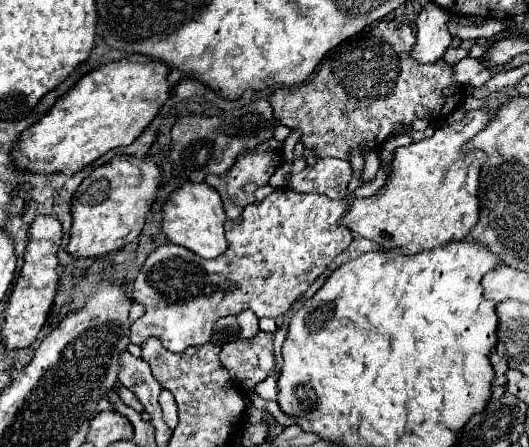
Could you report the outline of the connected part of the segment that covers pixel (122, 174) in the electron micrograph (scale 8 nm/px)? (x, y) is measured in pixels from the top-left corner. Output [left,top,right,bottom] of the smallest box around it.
[66,155,160,257]

